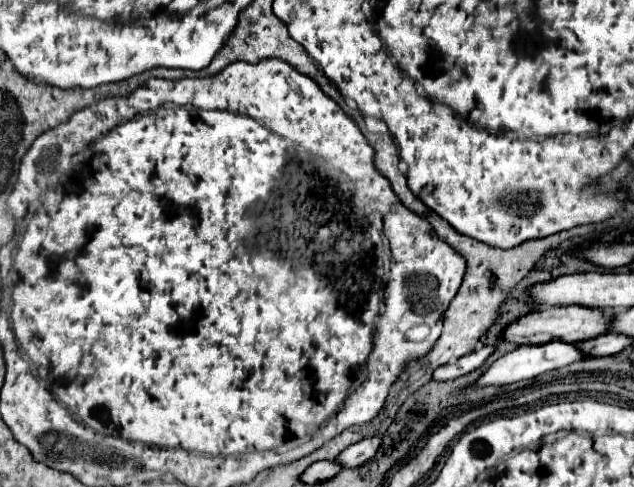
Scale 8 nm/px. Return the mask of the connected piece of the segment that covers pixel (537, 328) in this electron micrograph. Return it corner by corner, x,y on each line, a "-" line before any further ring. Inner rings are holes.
580,305
546,307
544,311
536,309
532,313
518,317
516,321
512,321
504,329
502,337
504,337
504,341
516,343
516,345
542,345
542,343
550,343
550,341
574,343
574,341
584,341
584,339
592,339
602,333
608,333
610,321
612,321
612,315
604,313
600,309
588,309
588,307
580,307

